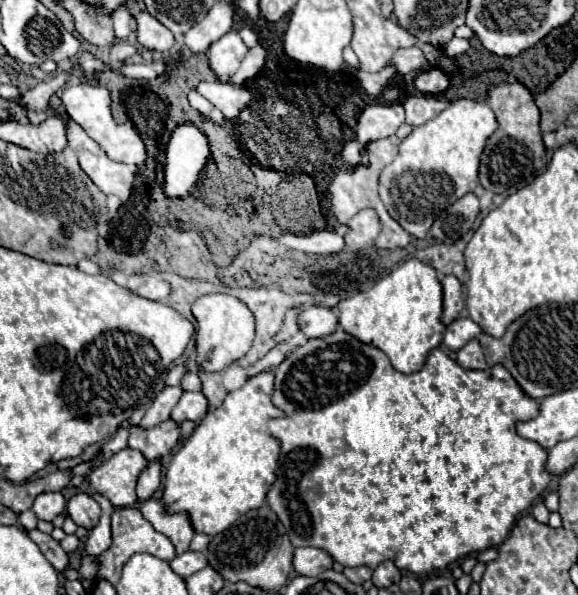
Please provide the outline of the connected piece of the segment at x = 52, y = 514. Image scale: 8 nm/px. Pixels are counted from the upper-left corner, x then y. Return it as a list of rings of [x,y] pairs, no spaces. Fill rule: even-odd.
[[[41,493],[33,503],[33,511],[43,521],[53,521],[65,511],[65,497],[61,493]]]

